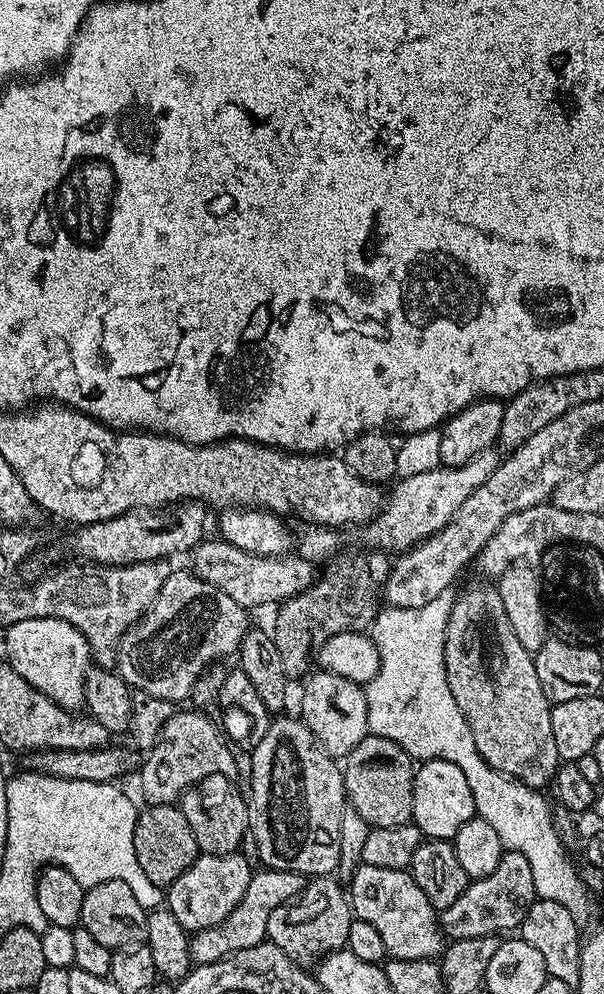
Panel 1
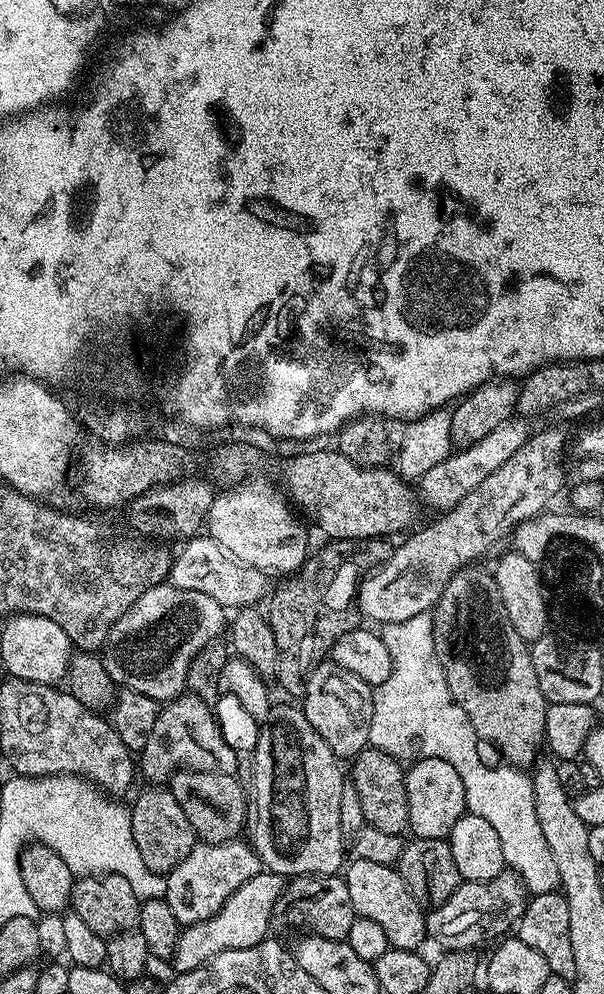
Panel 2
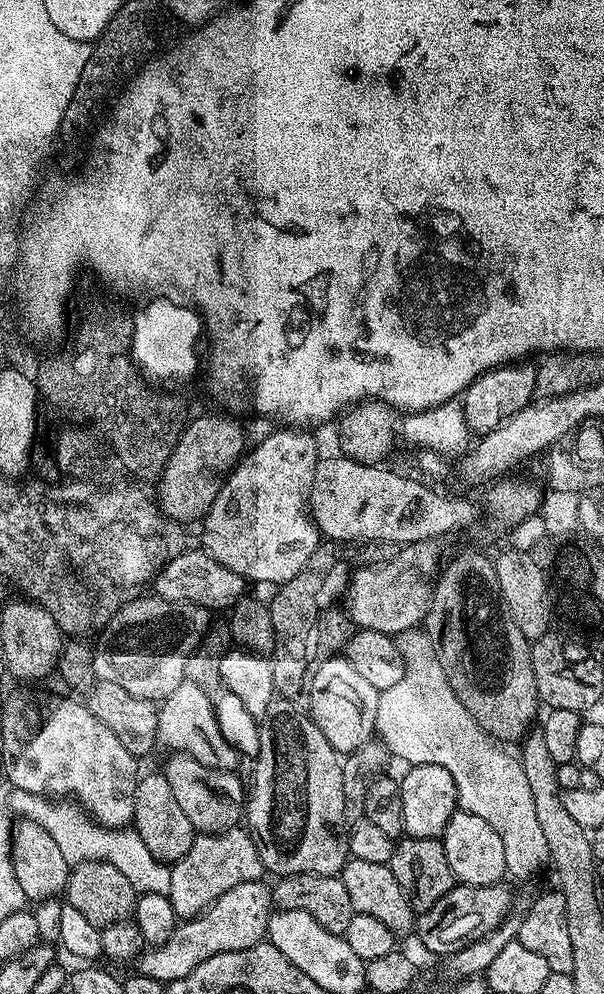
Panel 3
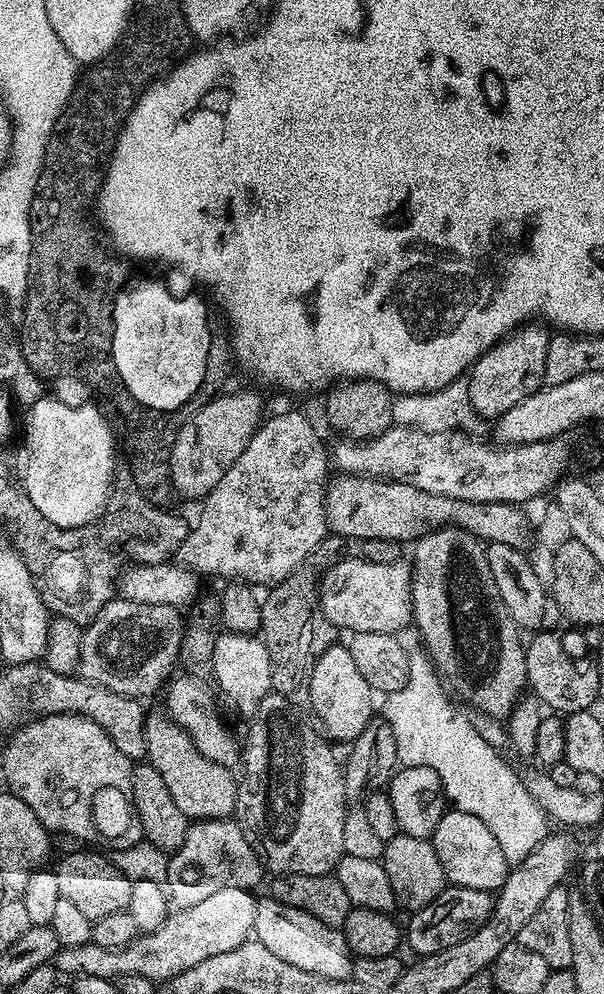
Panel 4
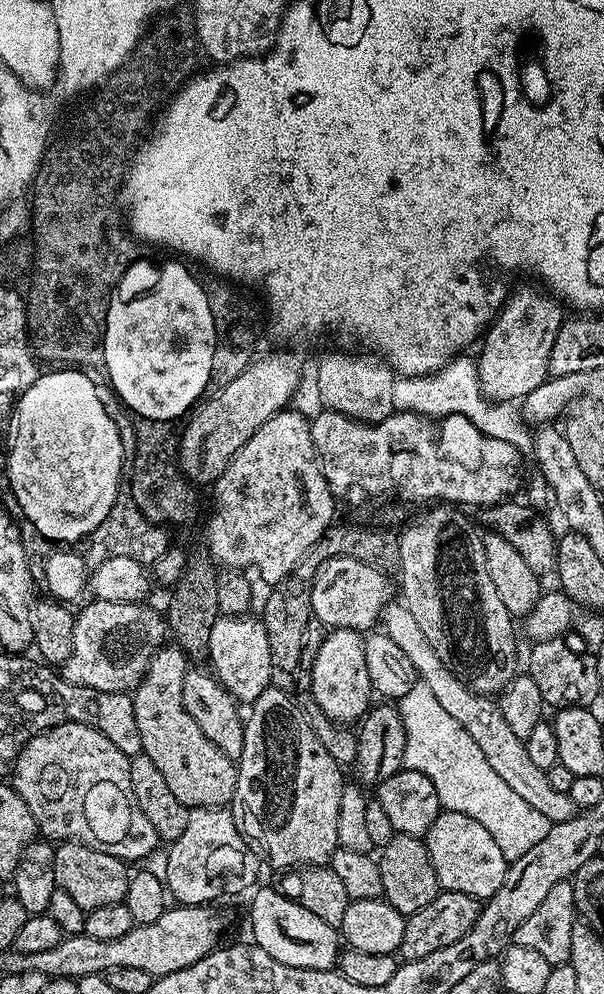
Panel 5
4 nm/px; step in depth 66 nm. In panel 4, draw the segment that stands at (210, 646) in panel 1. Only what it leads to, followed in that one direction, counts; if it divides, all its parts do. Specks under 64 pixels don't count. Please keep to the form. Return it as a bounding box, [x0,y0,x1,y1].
[79,598,184,698]

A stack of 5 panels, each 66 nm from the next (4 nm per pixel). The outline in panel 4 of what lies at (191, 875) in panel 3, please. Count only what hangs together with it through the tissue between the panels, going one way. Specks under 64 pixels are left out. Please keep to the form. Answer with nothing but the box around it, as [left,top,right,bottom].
[166,819,262,909]

